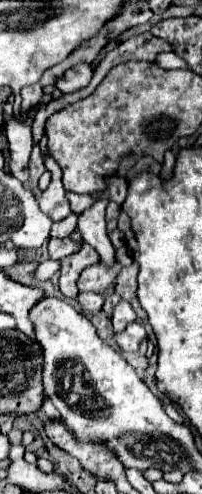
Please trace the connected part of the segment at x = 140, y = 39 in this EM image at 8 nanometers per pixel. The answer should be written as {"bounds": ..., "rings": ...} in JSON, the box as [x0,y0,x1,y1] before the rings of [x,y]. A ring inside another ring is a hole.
{"bounds":[86,33,173,95],"rings":[[[142,33],[142,35],[134,35],[128,41],[120,43],[116,49],[108,51],[104,55],[104,59],[96,65],[94,69],[94,77],[92,81],[86,85],[86,95],[90,95],[98,83],[106,77],[106,73],[124,61],[156,61],[156,57],[164,51],[173,51],[172,46],[165,40],[154,37],[152,33]]]}

